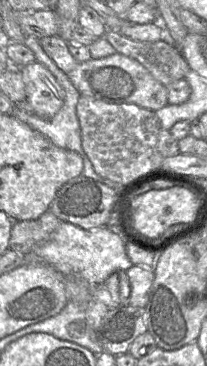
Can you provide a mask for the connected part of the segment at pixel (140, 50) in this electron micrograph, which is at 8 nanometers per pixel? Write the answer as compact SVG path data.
M107 29L104 38L117 53L135 59L162 85L184 79L190 67L179 48L164 39L156 42L135 41L118 30Z

